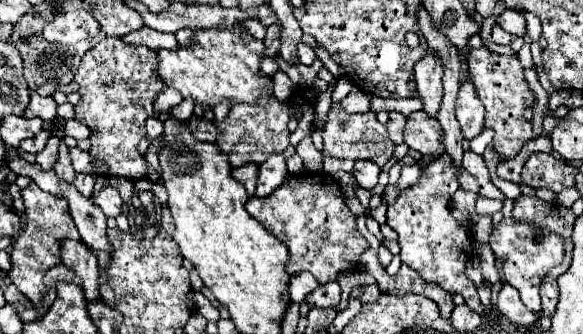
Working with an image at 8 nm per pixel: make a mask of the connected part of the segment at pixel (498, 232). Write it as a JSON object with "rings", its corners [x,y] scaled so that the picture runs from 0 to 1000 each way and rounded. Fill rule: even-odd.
{"rings":[[[861,650],[854,674],[840,692],[840,740],[847,763],[861,781],[864,835],[892,871],[892,889],[899,913],[913,937],[926,937],[926,847],[943,817],[947,799],[964,787],[967,775],[967,716],[954,704],[950,692],[937,692],[923,680],[919,668],[906,662],[885,662],[882,650]]]}

